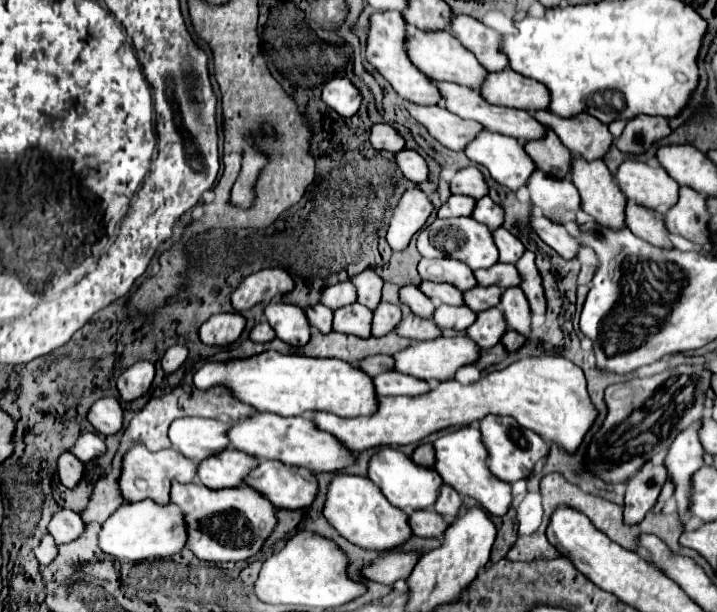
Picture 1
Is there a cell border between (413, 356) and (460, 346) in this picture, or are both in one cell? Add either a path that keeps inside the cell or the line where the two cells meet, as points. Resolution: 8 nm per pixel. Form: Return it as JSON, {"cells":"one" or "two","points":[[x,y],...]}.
{"cells":"one","points":[[437,352]]}

